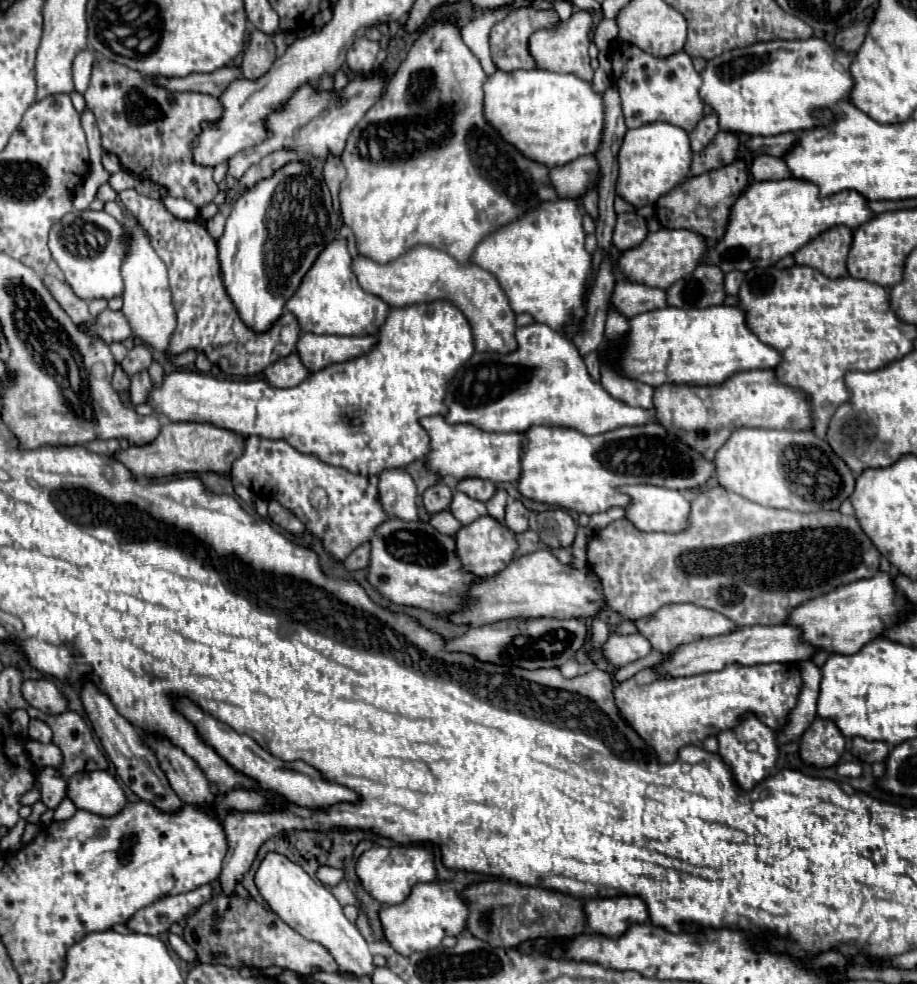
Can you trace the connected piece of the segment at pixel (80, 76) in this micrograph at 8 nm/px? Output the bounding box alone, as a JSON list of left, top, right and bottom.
[72,49,96,93]

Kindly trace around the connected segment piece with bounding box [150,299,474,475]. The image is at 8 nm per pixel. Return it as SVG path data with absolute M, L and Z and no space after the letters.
M438 299L400 309L390 307L386 321L376 331L376 343L366 355L332 363L286 391L272 389L258 377L232 381L216 379L198 371L172 371L164 377L160 389L152 389L150 405L170 421L208 423L242 437L260 435L266 439L284 439L296 451L314 455L328 465L340 465L356 475L380 475L386 469L398 469L422 459L428 453L428 435L420 427L418 419L426 415L446 415L446 407L442 405L446 385L456 369L472 357L472 353L472 331L462 311L456 305Z

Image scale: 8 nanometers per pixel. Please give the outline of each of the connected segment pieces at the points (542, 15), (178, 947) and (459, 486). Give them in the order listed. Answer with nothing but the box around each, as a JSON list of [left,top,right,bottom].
[[490,9,560,71],[168,935,196,961],[456,479,496,503]]

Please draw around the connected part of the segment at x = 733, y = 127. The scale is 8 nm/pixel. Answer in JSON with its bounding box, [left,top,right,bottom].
[700,37,852,135]

